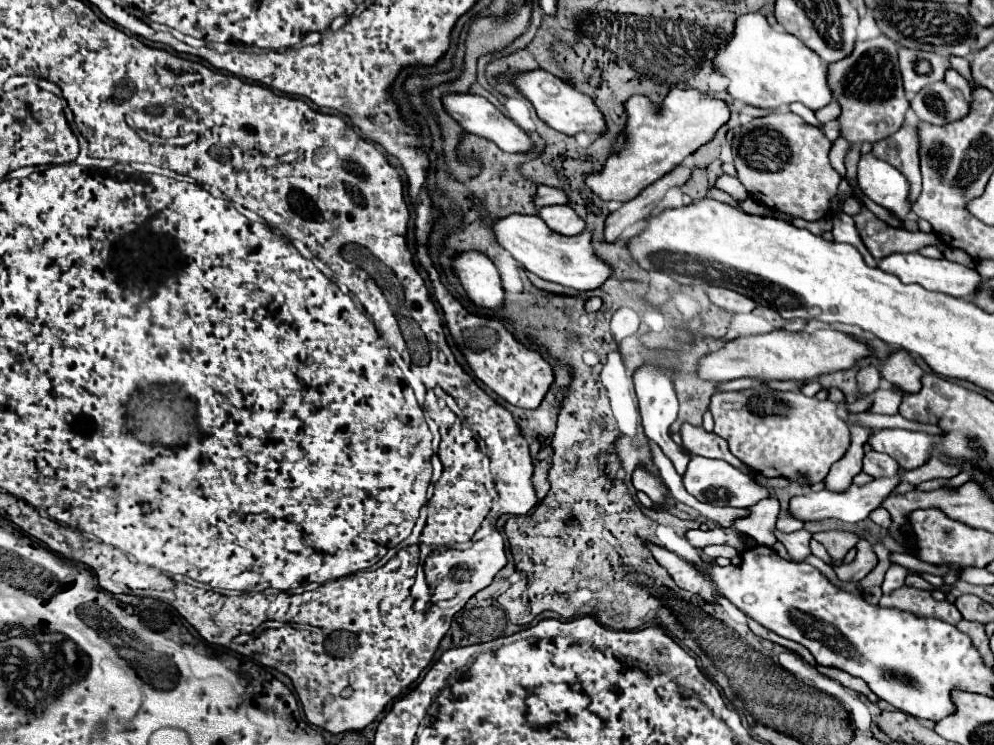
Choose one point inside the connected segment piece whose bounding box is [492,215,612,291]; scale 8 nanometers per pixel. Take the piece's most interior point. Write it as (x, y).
(571, 261)

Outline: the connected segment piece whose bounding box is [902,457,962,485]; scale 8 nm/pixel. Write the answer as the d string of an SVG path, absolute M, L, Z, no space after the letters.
M932 457L920 469L916 469L912 473L902 473L902 481L910 481L912 485L920 485L930 479L950 479L950 477L956 477L960 473L960 469L962 469L960 465L950 465L950 463L940 461L938 457Z

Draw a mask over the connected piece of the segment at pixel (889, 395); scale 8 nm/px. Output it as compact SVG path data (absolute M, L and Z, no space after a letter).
M878 389L874 393L874 405L872 405L872 413L886 413L886 415L896 415L898 407L900 407L902 395L898 395L898 391L894 389Z

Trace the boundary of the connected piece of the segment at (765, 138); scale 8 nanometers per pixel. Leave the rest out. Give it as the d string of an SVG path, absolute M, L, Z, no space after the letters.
M774 111L742 125L732 141L734 167L750 197L770 209L806 221L818 221L834 215L830 199L836 195L840 175L828 161L830 147L832 143L820 129L808 125L802 117L790 111Z

